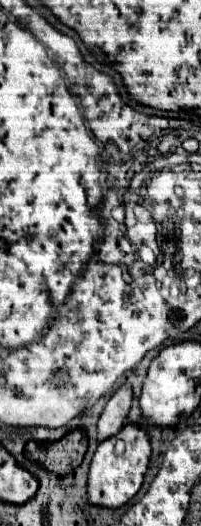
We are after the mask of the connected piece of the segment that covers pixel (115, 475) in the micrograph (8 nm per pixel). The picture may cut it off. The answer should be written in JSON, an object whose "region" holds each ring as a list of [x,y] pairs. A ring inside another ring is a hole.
{"region":[[[125,425],[115,437],[99,443],[99,447],[93,455],[91,467],[89,467],[89,483],[87,483],[89,503],[93,503],[97,507],[107,507],[107,509],[117,509],[117,507],[123,507],[125,503],[129,503],[131,497],[139,491],[139,487],[143,483],[143,477],[145,477],[145,471],[149,465],[149,455],[151,455],[149,437],[137,425]],[[117,439],[125,441],[123,455],[113,453]]]}

